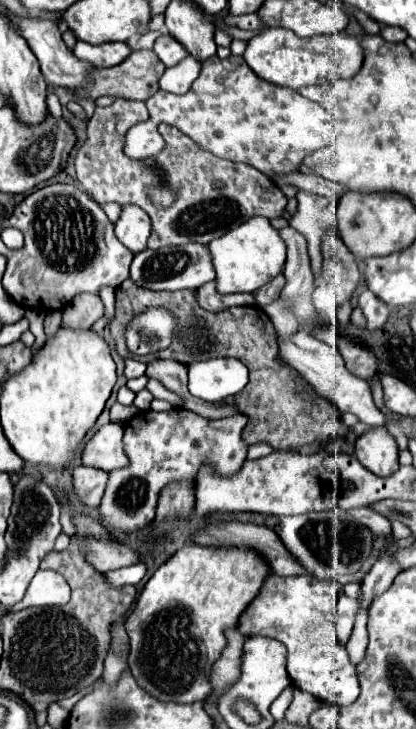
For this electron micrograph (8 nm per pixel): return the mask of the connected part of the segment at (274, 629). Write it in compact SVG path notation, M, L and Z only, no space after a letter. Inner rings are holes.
M270 574L260 594L240 616L240 630L244 636L268 636L280 640L288 648L288 676L294 684L316 696L318 700L348 706L360 694L360 684L354 666L348 660L344 646L320 646L312 644L310 624L326 620L328 612L334 612L334 604L342 592L342 586L334 580L318 580L310 574L304 576L278 576Z

